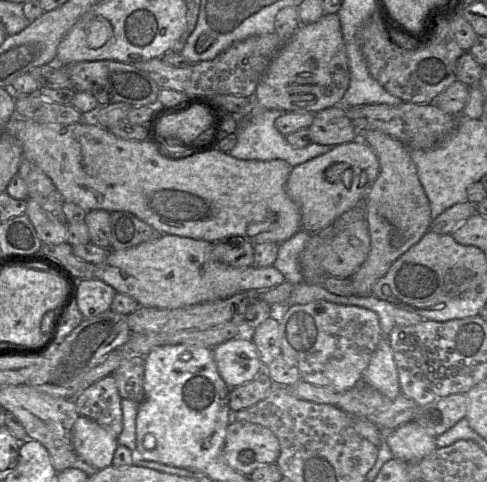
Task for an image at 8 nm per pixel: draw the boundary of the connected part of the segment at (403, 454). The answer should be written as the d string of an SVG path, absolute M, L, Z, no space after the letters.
M416 422L404 424L386 435L393 459L418 462L436 449L436 437Z

